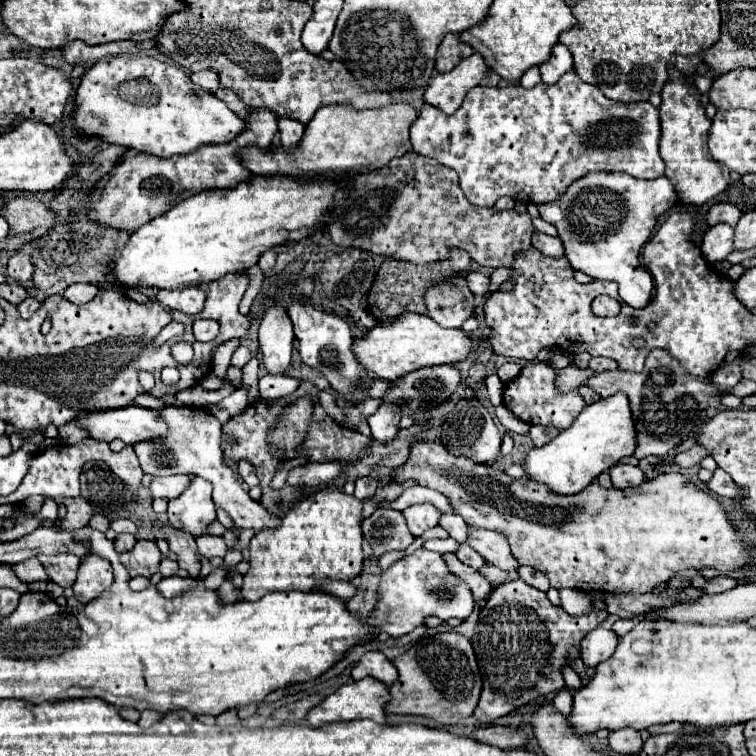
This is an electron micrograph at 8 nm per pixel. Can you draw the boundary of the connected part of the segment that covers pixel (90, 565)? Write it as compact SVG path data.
M88 554L78 570L78 578L72 586L74 596L80 604L88 604L98 598L112 584L112 566L106 558Z

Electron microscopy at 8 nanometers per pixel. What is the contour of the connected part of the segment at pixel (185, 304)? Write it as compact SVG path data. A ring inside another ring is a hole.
M192 286L186 290L160 290L156 298L162 306L166 306L170 310L180 310L186 314L198 314L204 308L206 292Z

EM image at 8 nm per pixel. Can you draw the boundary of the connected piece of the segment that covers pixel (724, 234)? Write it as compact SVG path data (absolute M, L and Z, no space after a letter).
M716 224L708 228L702 236L700 252L708 262L718 262L726 260L726 256L732 252L732 238L734 230L728 224Z

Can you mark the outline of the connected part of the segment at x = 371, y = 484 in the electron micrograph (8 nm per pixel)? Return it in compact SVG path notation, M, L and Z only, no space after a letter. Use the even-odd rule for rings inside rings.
M363 477L355 482L354 496L359 500L365 500L373 496L379 482L372 477Z

